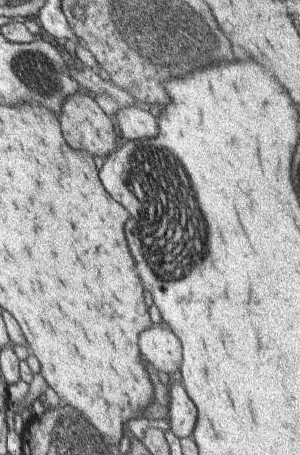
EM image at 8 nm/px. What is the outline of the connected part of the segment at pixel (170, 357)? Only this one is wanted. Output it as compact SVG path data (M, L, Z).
M156 324L140 333L140 351L151 368L177 377L182 364L182 345L167 326Z

